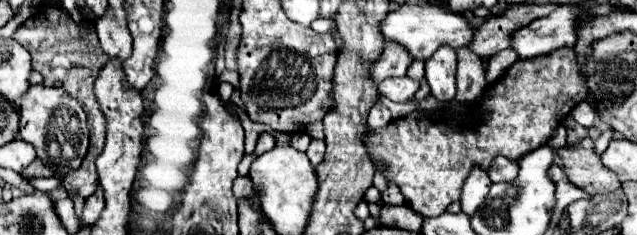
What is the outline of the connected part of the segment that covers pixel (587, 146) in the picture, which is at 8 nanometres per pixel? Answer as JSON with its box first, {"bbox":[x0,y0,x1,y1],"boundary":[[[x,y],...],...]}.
{"bbox":[556,138,620,194],"boundary":[[[582,138],[576,144],[566,144],[556,150],[560,164],[572,184],[586,190],[588,194],[606,194],[620,188],[614,172],[602,166],[600,156],[594,152],[592,138]]]}

